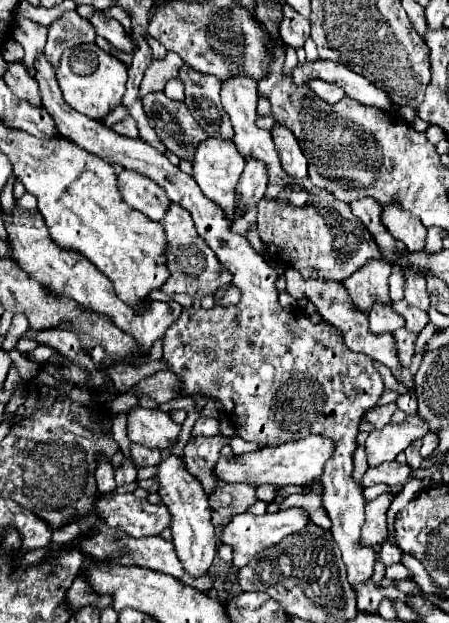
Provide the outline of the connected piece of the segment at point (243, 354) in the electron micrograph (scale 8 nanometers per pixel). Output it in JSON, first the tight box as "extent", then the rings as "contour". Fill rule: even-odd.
{"extent":[33,55,383,583],"contour":[[[39,55],[33,67],[37,71],[33,79],[39,85],[41,103],[57,123],[57,129],[67,139],[73,139],[81,149],[109,161],[111,165],[137,171],[163,187],[173,203],[191,213],[197,233],[213,249],[221,265],[231,271],[231,285],[241,291],[239,303],[227,309],[183,309],[165,333],[163,359],[169,363],[169,371],[181,377],[183,395],[199,393],[203,397],[217,399],[243,441],[283,445],[307,437],[309,433],[333,439],[335,453],[325,465],[325,473],[321,477],[325,487],[323,507],[333,523],[331,533],[343,553],[349,583],[365,583],[373,575],[375,553],[371,547],[361,545],[365,499],[363,489],[353,481],[351,473],[359,421],[383,393],[383,379],[375,371],[373,359],[349,351],[341,339],[341,331],[333,325],[325,321],[311,323],[303,311],[285,311],[277,301],[277,273],[251,249],[243,235],[231,231],[231,223],[225,215],[221,215],[221,209],[215,203],[205,199],[193,177],[185,175],[147,143],[117,135],[101,121],[93,121],[73,111],[63,101],[55,69],[45,55]]]}

